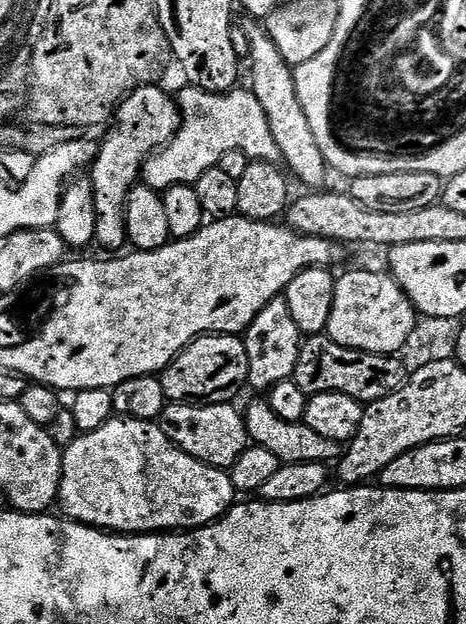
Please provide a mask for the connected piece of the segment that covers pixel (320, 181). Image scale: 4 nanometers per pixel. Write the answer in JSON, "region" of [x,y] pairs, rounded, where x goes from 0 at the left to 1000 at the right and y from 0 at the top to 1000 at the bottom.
{"region":[[[536,34],[536,38],[526,38],[524,48],[528,51],[528,58],[532,59],[532,66],[536,67],[536,80],[532,83],[532,96],[536,95],[536,133],[532,133],[534,144],[545,147],[545,154],[549,155],[549,162],[558,162],[558,175],[567,178],[567,188],[575,194],[575,207],[584,213],[584,226],[592,229],[592,239],[597,240],[597,252],[599,256],[609,263],[614,260],[614,264],[609,263],[612,272],[620,276],[624,282],[627,279],[633,280],[635,285],[642,287],[644,292],[650,293],[650,301],[657,303],[691,303],[702,298],[700,293],[700,280],[704,282],[704,269],[700,264],[700,253],[695,252],[695,245],[687,245],[687,232],[678,232],[678,220],[670,215],[670,204],[661,200],[661,188],[652,188],[652,178],[648,175],[648,170],[644,168],[644,162],[637,160],[637,149],[635,149],[635,136],[631,135],[631,117],[624,107],[624,103],[618,103],[609,98],[609,91],[601,91],[601,79],[592,79],[592,72],[584,66],[584,59],[579,54],[575,54],[569,46],[564,46],[560,42],[554,43],[549,38],[552,35]]]}

